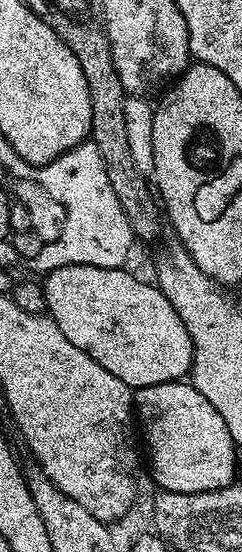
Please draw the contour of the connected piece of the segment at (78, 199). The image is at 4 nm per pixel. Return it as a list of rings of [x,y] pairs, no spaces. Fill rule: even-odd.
[[[92,140],[76,145],[70,151],[58,155],[45,165],[35,166],[34,180],[46,190],[51,197],[58,199],[64,208],[64,226],[62,235],[58,239],[47,242],[37,257],[31,258],[30,265],[47,275],[56,268],[66,267],[70,264],[89,264],[90,267],[116,268],[125,264],[128,252],[132,249],[134,238],[132,228],[126,219],[126,211],[122,211],[122,203],[118,203],[118,195],[114,195],[114,187],[110,187],[110,175],[106,175],[106,167],[102,163],[102,155],[98,155],[98,147]]]

